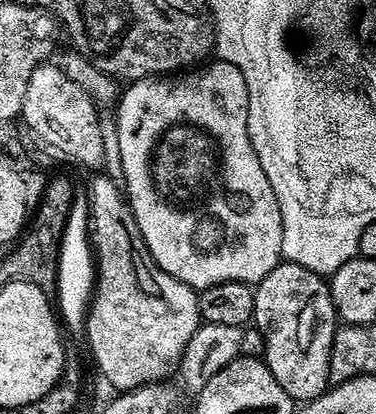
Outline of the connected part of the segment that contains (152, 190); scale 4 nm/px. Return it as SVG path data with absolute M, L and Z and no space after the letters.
M209 62L207 65L189 70L187 73L177 74L175 77L149 77L129 82L125 86L128 88L125 91L123 88L122 94L119 96L120 108L114 112L118 129L118 149L122 149L122 168L125 173L123 186L126 190L128 206L134 213L138 229L146 241L153 261L166 273L178 277L178 281L182 281L194 289L203 289L226 281L255 285L263 281L266 273L270 273L270 269L274 269L282 262L282 229L284 228L282 209L278 209L278 197L274 193L270 181L258 161L258 153L254 153L254 145L250 141L246 77L233 63L215 62Z

